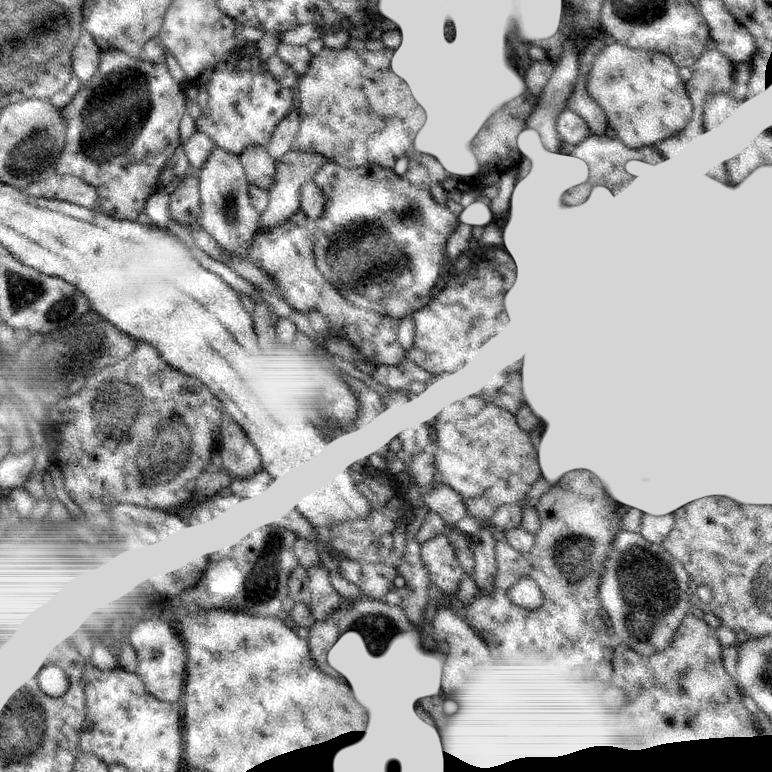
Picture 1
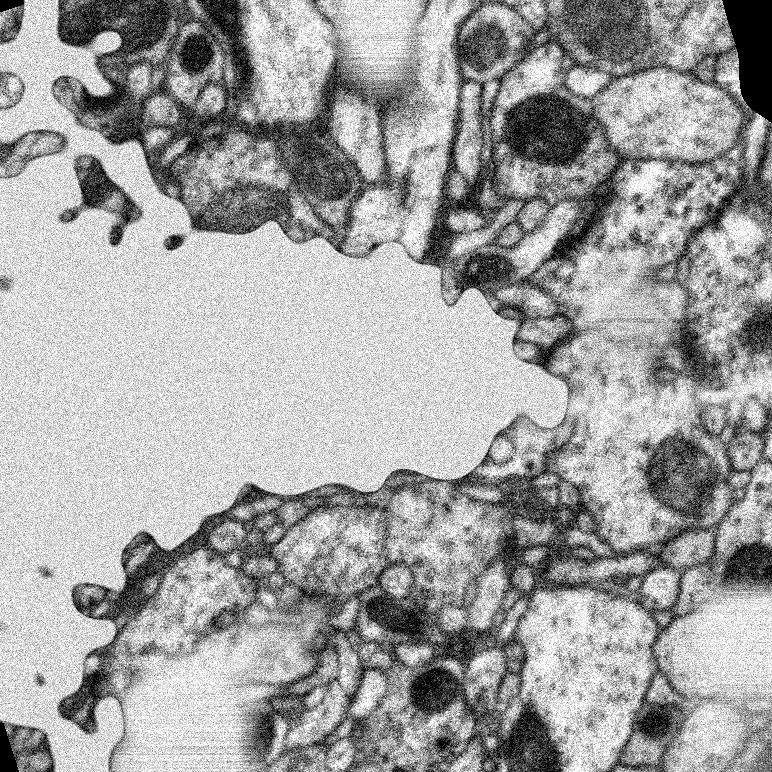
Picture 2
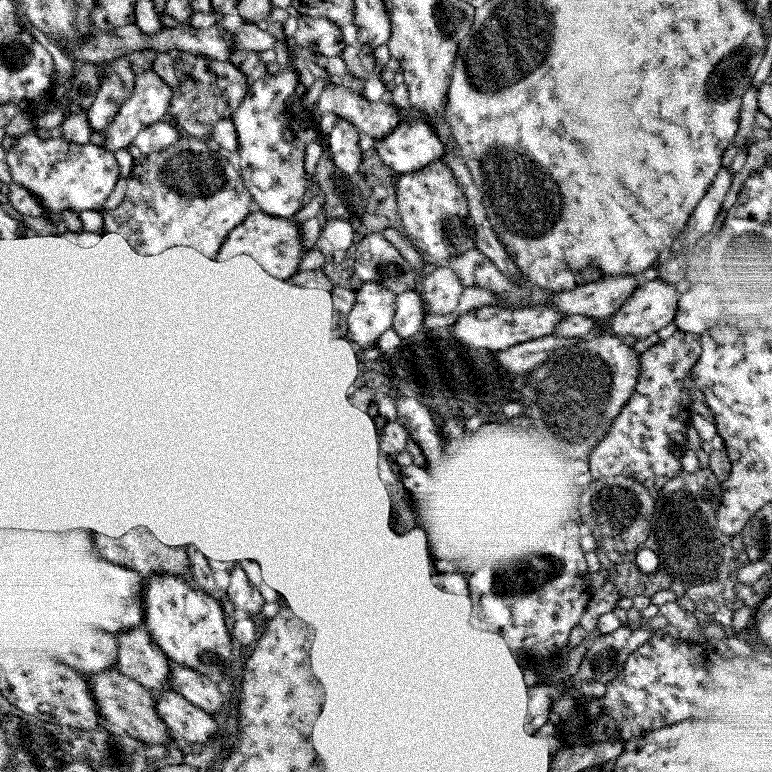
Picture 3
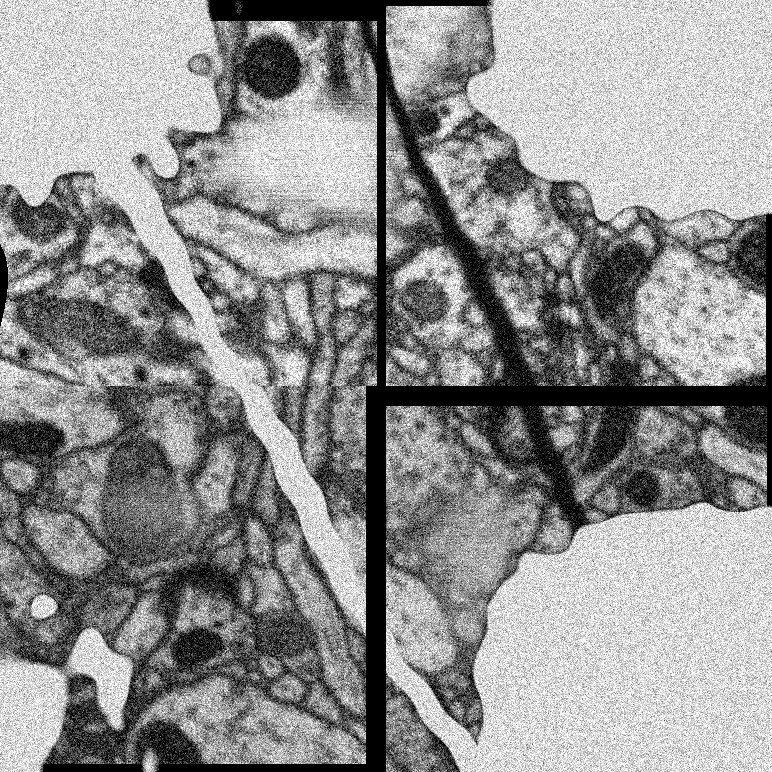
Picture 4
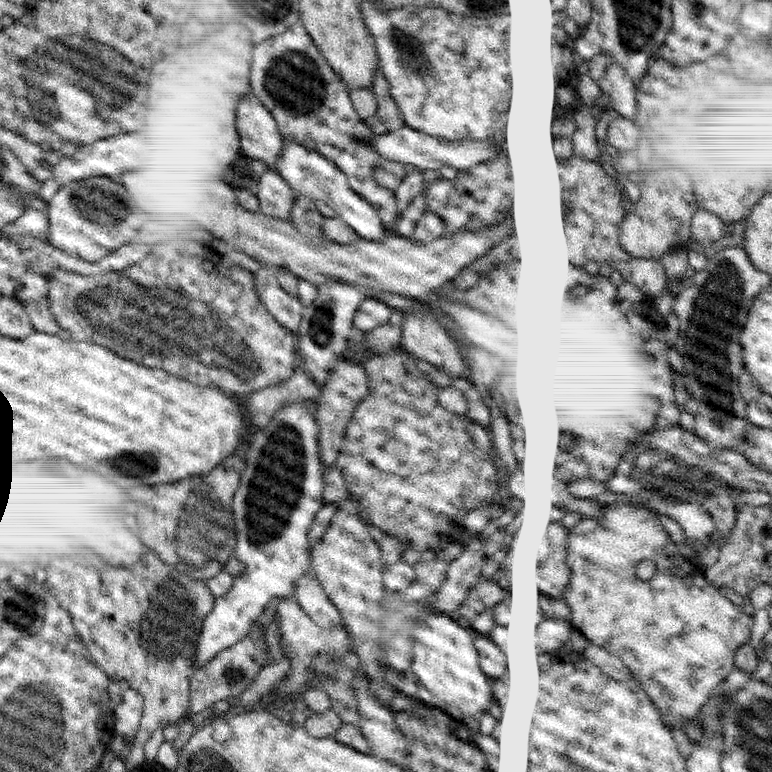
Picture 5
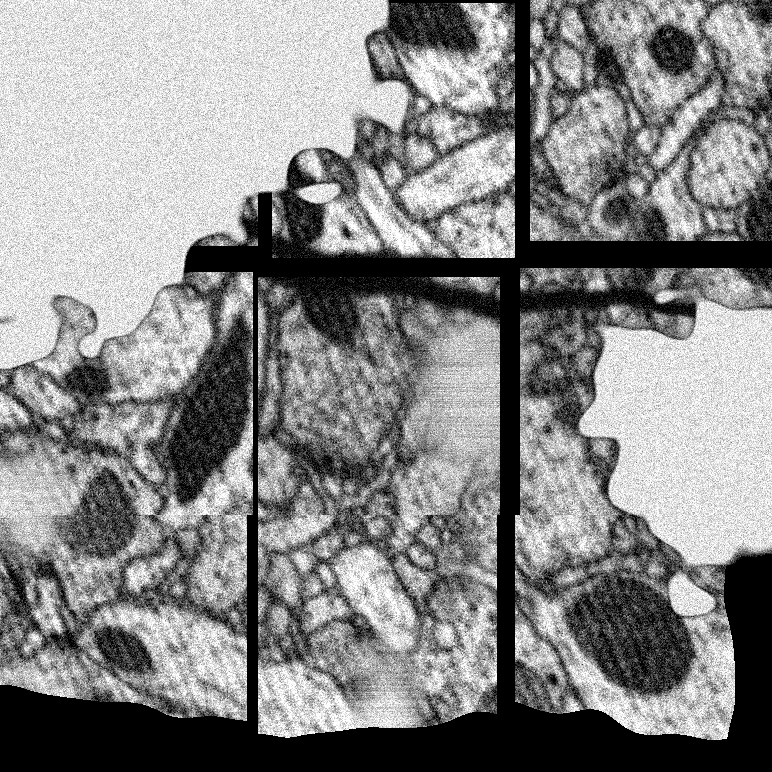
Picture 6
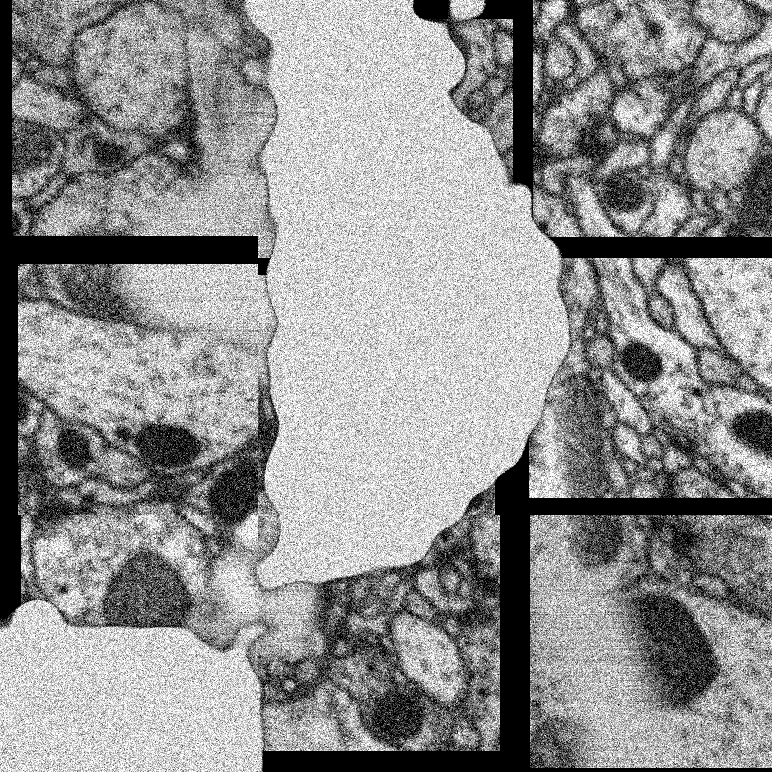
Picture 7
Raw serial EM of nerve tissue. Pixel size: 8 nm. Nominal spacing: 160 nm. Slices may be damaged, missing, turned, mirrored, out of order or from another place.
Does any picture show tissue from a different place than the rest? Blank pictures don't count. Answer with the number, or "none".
3

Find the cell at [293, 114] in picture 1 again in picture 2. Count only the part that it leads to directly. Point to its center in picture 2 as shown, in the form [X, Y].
[535, 302]

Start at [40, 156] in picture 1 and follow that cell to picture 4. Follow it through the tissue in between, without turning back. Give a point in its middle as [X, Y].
[30, 228]

